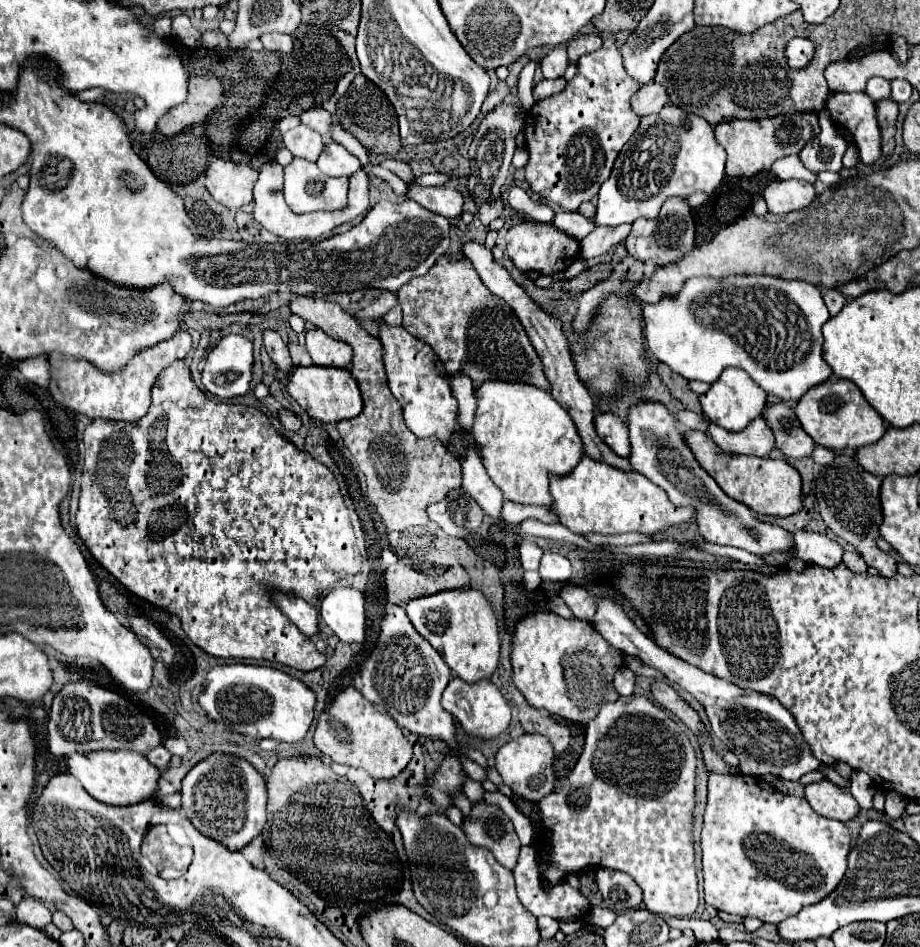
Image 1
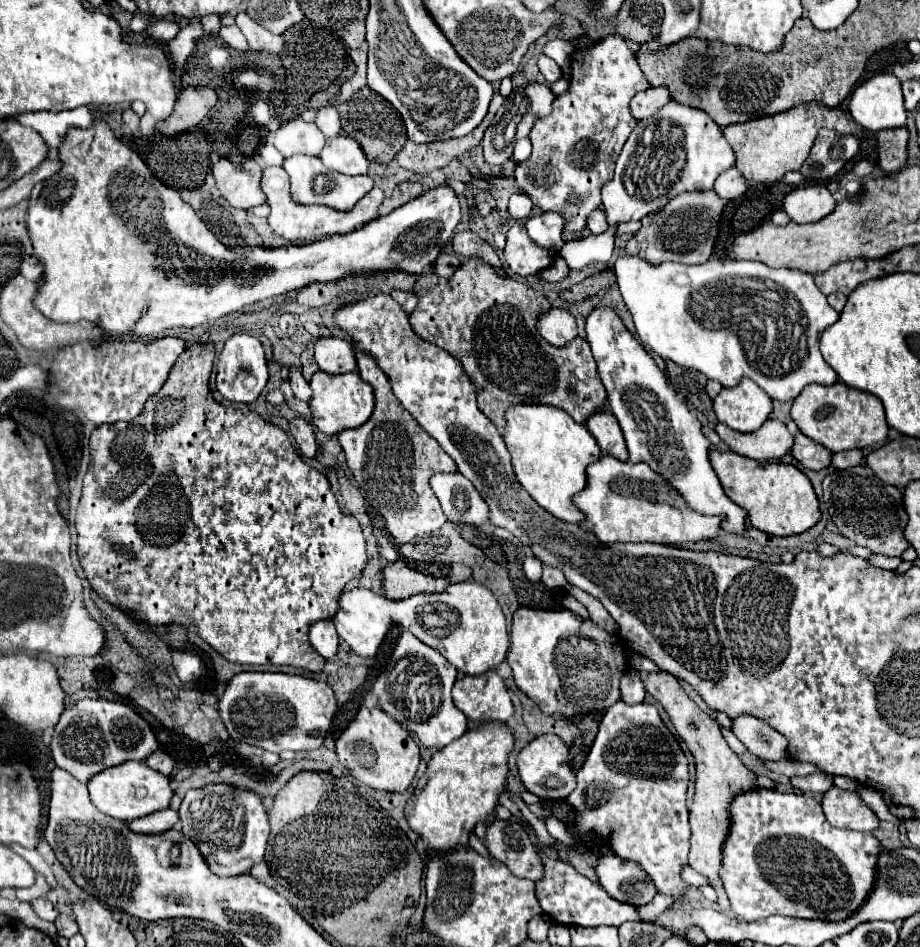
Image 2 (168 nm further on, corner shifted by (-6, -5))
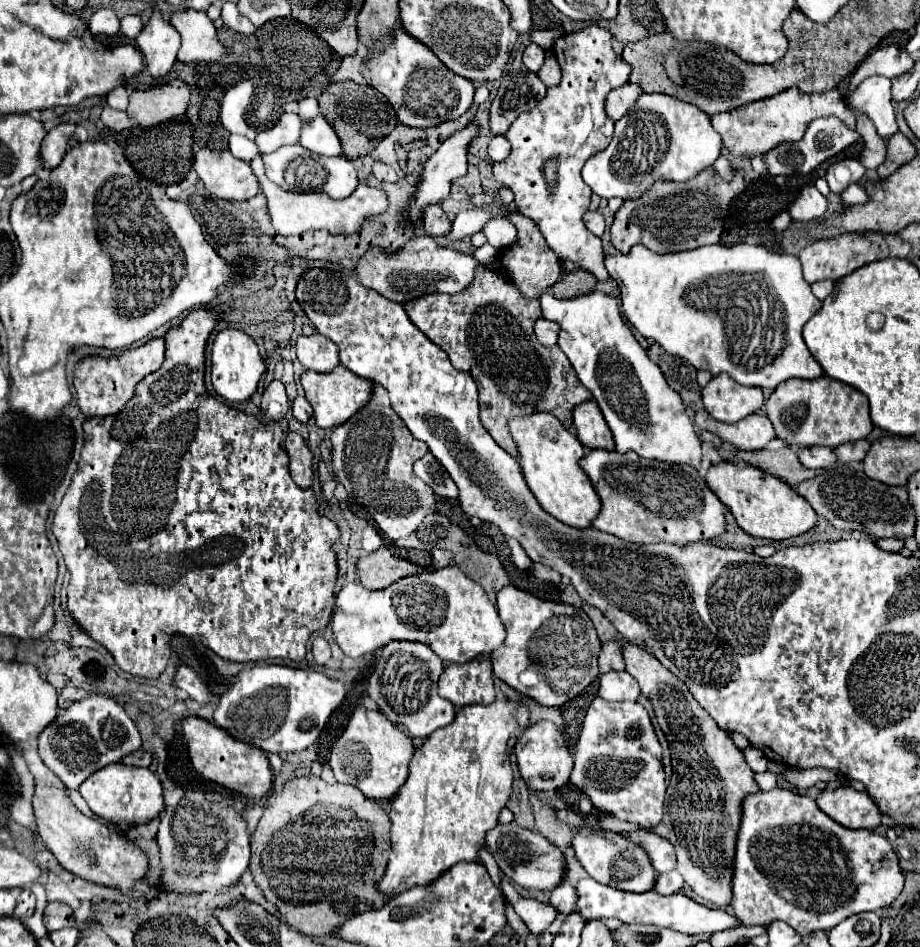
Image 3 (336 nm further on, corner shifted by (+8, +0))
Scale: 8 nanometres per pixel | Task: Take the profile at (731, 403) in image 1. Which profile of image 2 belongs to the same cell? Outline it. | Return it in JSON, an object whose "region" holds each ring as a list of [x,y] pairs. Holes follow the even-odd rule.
{"region":[[[745,379],[731,389],[721,389],[721,393],[713,399],[713,409],[721,423],[747,433],[757,431],[769,419],[773,401],[751,379]]]}

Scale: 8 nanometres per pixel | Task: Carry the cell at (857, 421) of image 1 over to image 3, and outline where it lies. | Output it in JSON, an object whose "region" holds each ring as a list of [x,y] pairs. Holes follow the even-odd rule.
{"region":[[[821,376],[817,380],[787,380],[775,388],[765,406],[767,416],[775,426],[777,438],[785,440],[793,448],[837,448],[845,442],[863,440],[873,430],[867,398],[849,384],[843,384],[829,376]]]}

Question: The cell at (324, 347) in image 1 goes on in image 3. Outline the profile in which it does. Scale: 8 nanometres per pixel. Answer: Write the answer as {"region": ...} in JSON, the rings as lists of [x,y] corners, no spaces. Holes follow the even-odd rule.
{"region":[[[321,334],[313,336],[299,336],[297,344],[297,358],[307,370],[315,372],[331,372],[339,366],[339,352],[333,342],[329,342]]]}

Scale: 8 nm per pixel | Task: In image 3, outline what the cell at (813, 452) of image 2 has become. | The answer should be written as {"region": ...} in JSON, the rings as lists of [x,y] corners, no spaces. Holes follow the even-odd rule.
{"region":[[[813,446],[799,450],[799,460],[807,468],[829,468],[835,462],[835,454],[831,448]]]}

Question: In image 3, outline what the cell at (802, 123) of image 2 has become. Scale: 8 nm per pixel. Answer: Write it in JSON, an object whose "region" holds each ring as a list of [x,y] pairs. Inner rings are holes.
{"region":[[[789,88],[777,96],[751,102],[747,106],[729,110],[725,114],[715,114],[711,116],[711,124],[719,132],[719,136],[723,138],[723,146],[731,154],[741,156],[741,158],[753,158],[753,156],[763,156],[765,152],[773,150],[777,144],[801,140],[807,124],[813,118],[823,118],[823,116],[835,116],[847,128],[855,130],[857,120],[853,112],[845,106],[845,100],[837,90],[829,90],[821,94],[803,94],[797,88]]]}

